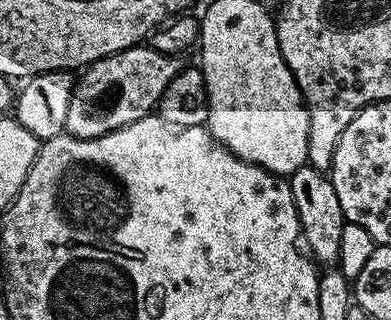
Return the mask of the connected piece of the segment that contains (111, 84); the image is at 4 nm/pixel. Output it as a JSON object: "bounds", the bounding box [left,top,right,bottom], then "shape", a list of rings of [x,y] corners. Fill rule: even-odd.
{"bounds":[65,44,179,138],"shape":[[[146,44],[91,62],[85,67],[86,75],[77,79],[65,133],[76,138],[95,138],[140,120],[157,107],[164,88],[179,72],[178,62],[177,57],[152,50]]]}

